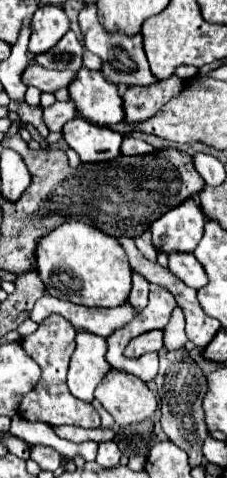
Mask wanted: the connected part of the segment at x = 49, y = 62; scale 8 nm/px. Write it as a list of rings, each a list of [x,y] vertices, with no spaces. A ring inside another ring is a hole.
[[[68,31],[58,45],[54,45],[54,49],[48,49],[46,53],[40,55],[32,55],[32,61],[36,61],[38,65],[46,67],[46,69],[70,69],[70,71],[78,71],[82,67],[82,43],[78,41],[74,31]]]

